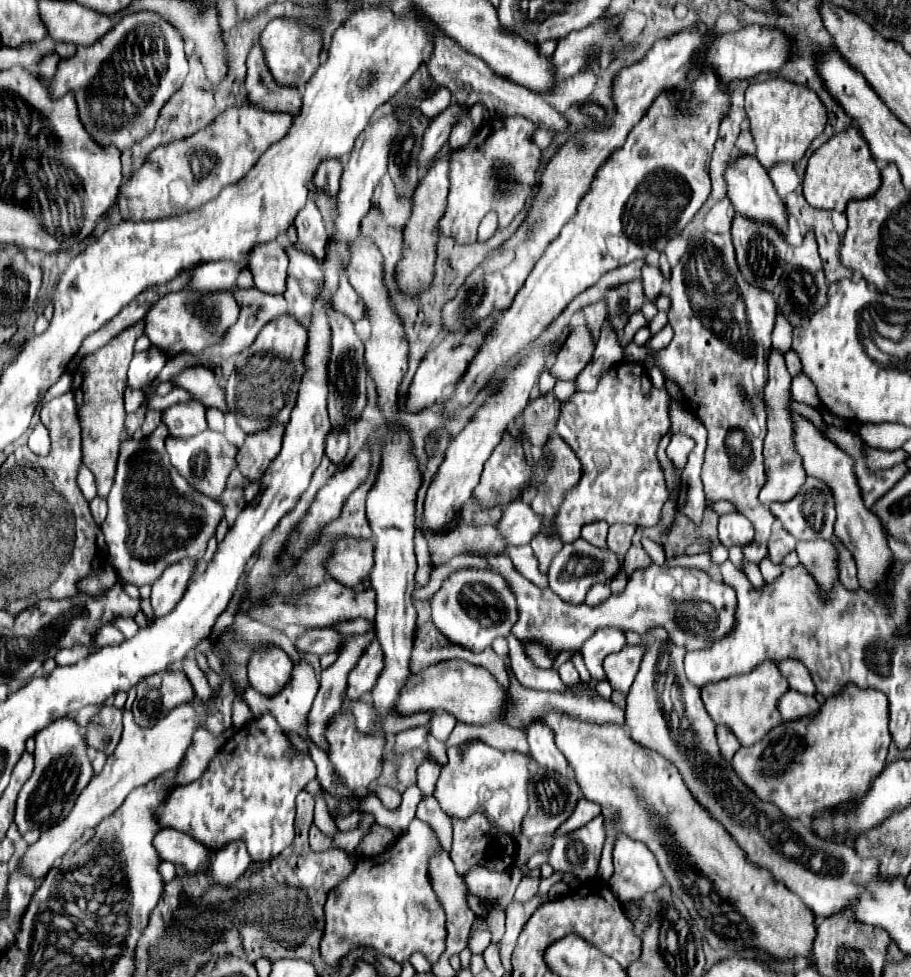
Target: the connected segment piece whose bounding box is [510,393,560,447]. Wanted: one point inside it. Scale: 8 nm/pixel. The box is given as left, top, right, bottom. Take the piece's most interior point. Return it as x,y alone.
540,416

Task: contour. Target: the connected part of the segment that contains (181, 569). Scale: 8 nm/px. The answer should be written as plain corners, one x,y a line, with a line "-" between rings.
196,561
174,563
152,585
150,601
154,607
156,619
170,613
170,609
174,609
174,605
182,599
182,593
186,591
186,585
188,585
194,569
196,569

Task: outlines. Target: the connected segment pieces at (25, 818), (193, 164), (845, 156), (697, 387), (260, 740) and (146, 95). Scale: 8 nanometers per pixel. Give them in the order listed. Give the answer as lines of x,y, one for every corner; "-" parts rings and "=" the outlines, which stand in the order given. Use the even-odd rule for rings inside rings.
60,717
58,721
52,721
46,729
38,731
34,739
36,739
34,749
36,767
32,777
20,789
16,801
14,821
22,835
30,829
48,829
66,819
70,809
74,807
74,801
94,777
92,759
88,757
88,745
84,735
80,733
76,719
=
254,105
228,107
216,119
216,125
208,125
188,139
156,147
146,163
122,183
122,219
144,221
200,209
206,201
218,197
226,185
238,183
256,165
262,153
288,133
290,125
290,113
264,111
=
850,125
846,131
828,139
822,147
818,147
806,167
804,175
804,197
810,205
818,209
838,209
844,211
848,201
866,199
878,191
882,183
880,169
856,125
=
702,233
696,239
690,239
688,251
678,261
678,265
672,269
670,275
670,311
668,311
668,323
674,329
674,339
666,349
656,351
654,355
646,357
646,363
652,363
654,367
662,369
678,389
682,389
682,395
686,397
686,403
690,401
690,409
694,417
698,417
706,429
708,429
708,447
704,453
704,467
702,467
702,481
704,481
704,493
708,501
720,501
724,495
728,501
734,503
734,507
746,515
756,529
754,541
750,545
744,545
744,557
750,563
758,563
762,557
766,557
766,543
762,539
770,537
770,527
774,523
774,515
770,509
754,509
752,505
752,489
762,489
764,485
764,465
762,465
762,443
766,437
766,415
758,411
748,411
742,405
740,389
746,391
746,395
758,399
764,385
766,385
766,365
768,365
768,353
770,353
770,333
774,327
776,317
776,301
772,293
758,289
750,285
736,263
734,245
730,241
730,233
=
264,713
262,717
256,717
248,725
238,729
228,739
228,743
210,761
208,771
198,781
188,783
184,787
176,787
166,805
158,809
158,817
164,827
170,825
170,829
188,833
214,851
222,849
222,845
230,841
242,839
246,841
248,853
254,863
270,861
294,841
294,799
312,779
316,779
316,763
312,761
312,757
292,745
292,741
286,737
272,713
=
154,13
126,15
94,45
78,47
74,57
62,59
56,77
50,81
52,97
62,97
68,91
76,93
80,119
88,133
94,137
94,141
98,141
100,145
116,145
120,151
124,151
146,135
150,135
164,101
168,101
168,97
172,97
172,93
180,89
182,81
188,75
188,61
182,37
164,19
160,19
160,23
158,19
160,17

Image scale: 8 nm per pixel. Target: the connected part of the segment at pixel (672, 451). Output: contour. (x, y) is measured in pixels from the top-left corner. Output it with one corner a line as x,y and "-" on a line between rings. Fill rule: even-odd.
672,437
670,439
666,455
670,457
670,461
674,463
678,473
682,473
682,469
686,465
686,457
692,449
694,449
694,439
692,437

